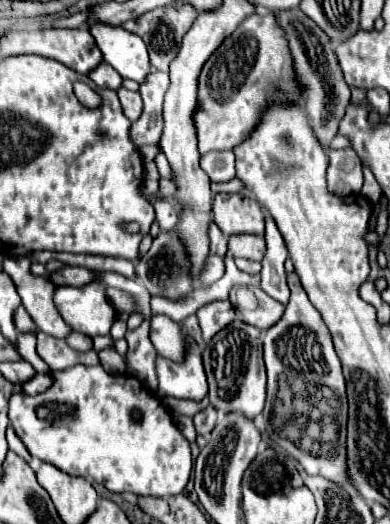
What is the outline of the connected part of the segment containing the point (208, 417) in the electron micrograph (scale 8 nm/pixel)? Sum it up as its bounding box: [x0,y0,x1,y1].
[194,406,218,436]

